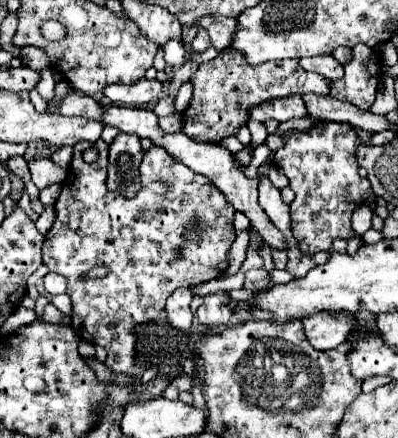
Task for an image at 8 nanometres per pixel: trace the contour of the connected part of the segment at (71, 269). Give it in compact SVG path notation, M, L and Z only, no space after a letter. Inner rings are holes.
M102 139L96 141L92 145L94 149L98 149L98 159L94 163L86 163L82 159L82 153L86 149L90 149L90 145L86 141L74 145L74 159L70 163L70 177L68 181L62 183L62 191L60 191L60 197L56 201L56 221L52 225L52 229L46 233L46 239L44 239L44 247L42 247L42 257L44 257L44 265L54 271L54 273L60 273L66 277L68 281L68 289L66 293L70 295L72 299L72 329L76 331L76 335L84 341L90 341L90 343L96 343L96 345L102 345L106 351L108 351L108 359L104 361L112 371L118 371L118 373L126 373L126 375L134 375L134 373L144 373L150 363L142 363L138 365L138 327L144 325L144 323L164 323L166 321L166 299L172 295L174 289L178 287L196 287L200 283L206 283L210 279L216 277L218 271L224 271L228 267L228 249L232 245L232 241L236 239L236 231L232 227L232 219L234 219L234 207L226 201L226 197L222 195L222 191L218 191L218 187L214 183L210 183L208 177L202 177L198 173L194 173L192 169L188 169L186 165L174 161L174 157L170 157L170 153L166 153L166 149L158 147L158 145L152 145L144 159L142 159L142 167L140 167L140 181L142 181L142 187L138 191L138 195L134 199L124 199L120 193L114 193L110 191L106 185L107 180L107 165L108 165L108 152L109 145L107 145ZM176 247L182 247L182 257L176 255ZM96 265L106 265L110 269L110 273L104 277L104 279L84 279L82 275L88 273L92 267Z

